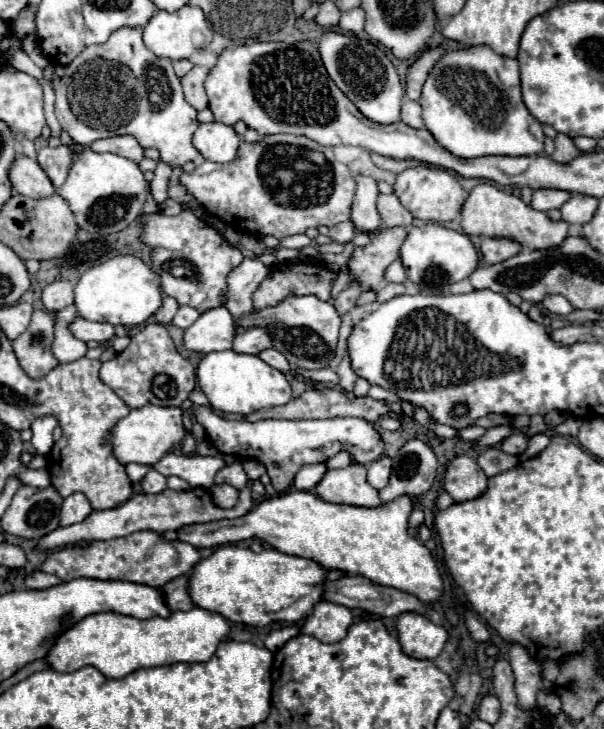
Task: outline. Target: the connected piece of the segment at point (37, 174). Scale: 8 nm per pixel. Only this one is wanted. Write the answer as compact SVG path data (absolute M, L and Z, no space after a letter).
M18 156L10 164L8 178L12 182L12 188L28 198L44 198L52 196L54 188L48 180L46 172L40 168L40 164L28 156Z

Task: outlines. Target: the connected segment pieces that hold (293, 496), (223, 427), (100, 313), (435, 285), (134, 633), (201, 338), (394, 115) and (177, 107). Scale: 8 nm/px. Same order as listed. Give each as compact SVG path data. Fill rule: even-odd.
M292 490L276 498L258 502L248 514L236 520L218 520L186 526L178 532L182 542L196 548L222 546L246 538L260 538L276 550L318 562L326 570L340 570L352 576L364 576L380 586L390 586L416 596L422 604L432 606L440 600L444 584L430 550L408 534L408 516L412 500L398 496L376 508L330 504L312 492Z
M196 406L196 420L206 430L208 442L222 454L234 454L240 460L258 460L266 464L274 490L284 492L300 466L326 462L340 450L348 450L358 464L368 466L384 454L384 442L374 426L362 418L326 418L326 420L228 420L216 416L206 406Z
M136 256L110 258L80 276L74 286L74 306L80 318L122 326L146 322L162 304L160 278Z
M426 224L420 228L410 228L408 236L400 248L400 260L406 276L420 288L432 294L442 292L446 286L468 278L478 268L478 250L466 234L444 228L440 224Z
M198 606L188 612L170 612L168 618L154 616L148 620L138 620L114 612L100 612L86 616L66 634L62 634L46 660L58 672L74 672L84 666L94 666L106 678L124 678L140 668L178 662L208 662L214 656L218 644L228 634L230 622L224 616Z
M224 306L210 308L184 330L184 348L190 352L230 350L234 340L234 318Z
M326 32L320 40L320 56L328 70L328 76L368 120L376 124L400 122L404 88L400 84L396 68L392 66L392 62L386 58L386 54L380 50L378 44L340 32Z
M120 28L104 44L84 48L66 68L64 76L58 82L52 82L56 92L56 118L60 126L78 142L92 144L98 138L112 136L134 136L142 148L156 148L160 158L174 166L184 166L190 160L196 160L200 152L192 148L192 132L200 126L196 120L196 110L184 100L182 84L174 74L172 62L152 56L144 48L142 32L138 28Z

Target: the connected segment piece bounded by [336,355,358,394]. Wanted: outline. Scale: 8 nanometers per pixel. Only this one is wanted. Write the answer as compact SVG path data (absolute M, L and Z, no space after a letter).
M348 355L344 356L342 362L340 362L340 366L336 368L336 372L340 374L340 386L344 388L344 392L352 394L352 392L354 392L354 386L356 386L358 376L352 372L350 358Z

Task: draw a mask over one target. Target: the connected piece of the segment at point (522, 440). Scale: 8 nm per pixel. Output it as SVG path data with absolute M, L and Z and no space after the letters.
M522 432L510 434L508 438L504 438L504 440L502 440L502 450L504 450L506 454L520 456L526 448L528 448L528 438L526 438Z

